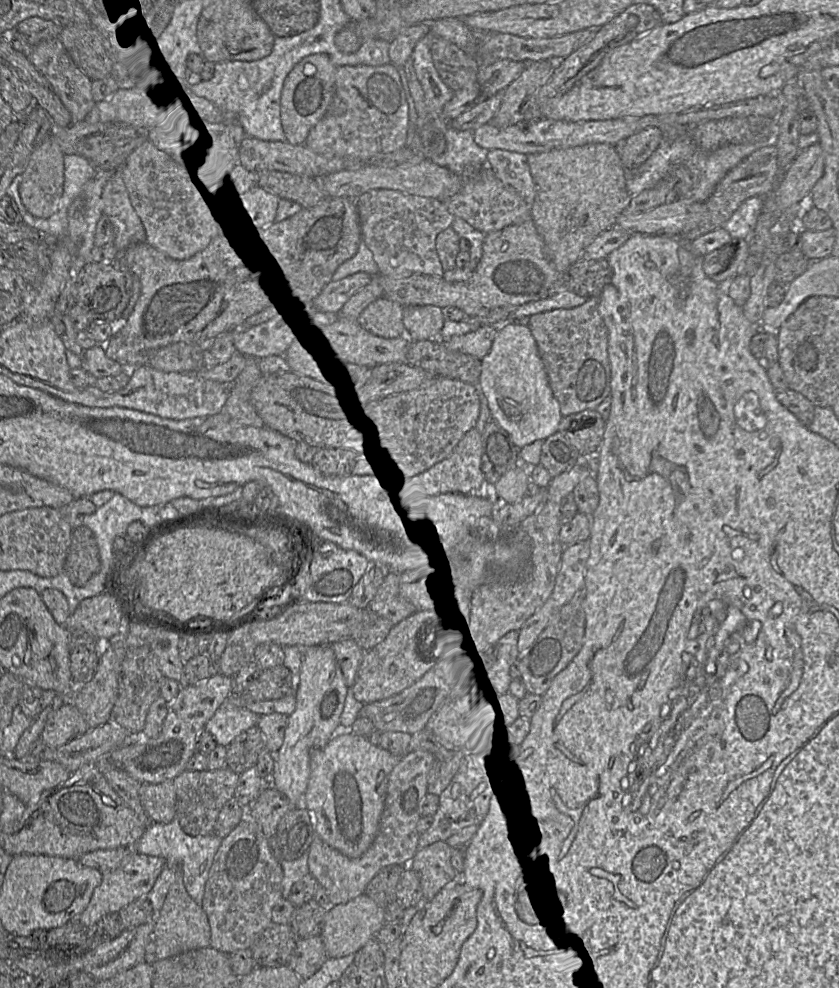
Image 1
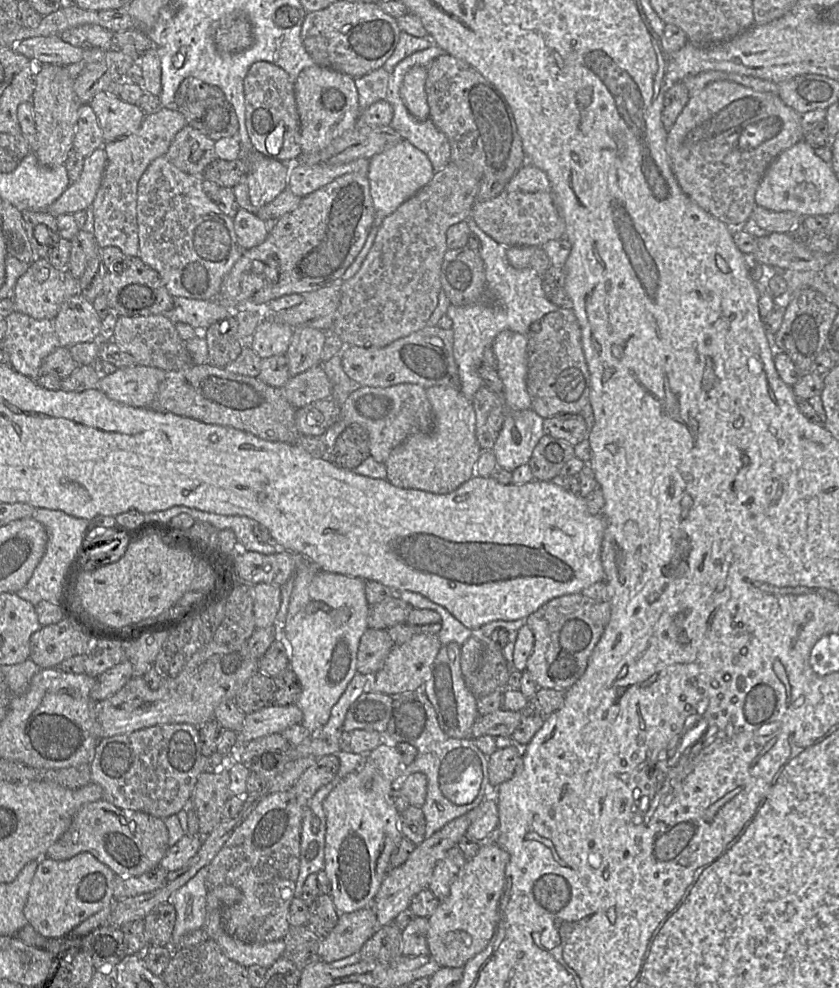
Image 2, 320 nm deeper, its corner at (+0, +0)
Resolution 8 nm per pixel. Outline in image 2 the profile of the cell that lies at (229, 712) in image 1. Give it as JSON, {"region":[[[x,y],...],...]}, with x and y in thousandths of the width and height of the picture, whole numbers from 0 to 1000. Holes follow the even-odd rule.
{"region":[[[322,713],[292,725],[290,736],[284,742],[285,756],[309,746],[336,742],[350,733],[358,733],[361,722],[353,713]]]}

